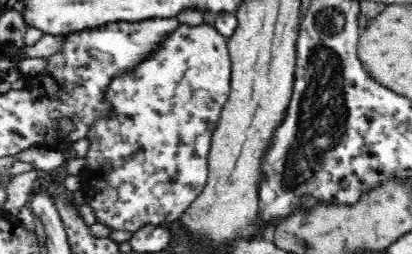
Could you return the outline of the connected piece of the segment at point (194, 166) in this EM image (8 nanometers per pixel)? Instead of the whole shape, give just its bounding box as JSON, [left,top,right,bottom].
[78,22,231,234]

